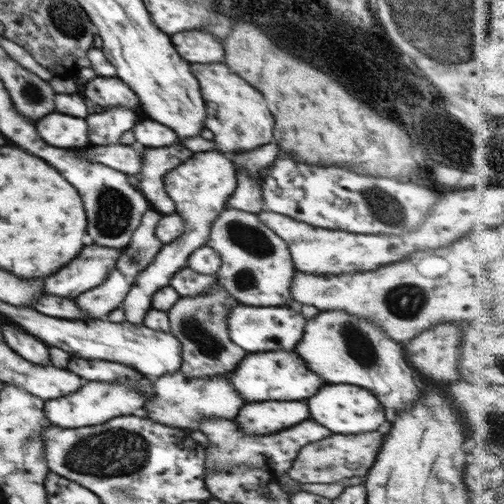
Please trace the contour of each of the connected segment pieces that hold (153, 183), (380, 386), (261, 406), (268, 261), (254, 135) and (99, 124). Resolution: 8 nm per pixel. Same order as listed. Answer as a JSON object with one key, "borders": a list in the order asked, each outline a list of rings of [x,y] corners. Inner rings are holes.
{"borders":[[[[174,144],[168,148],[146,148],[142,150],[142,170],[138,177],[141,193],[149,201],[152,209],[167,215],[176,213],[176,207],[164,190],[164,176],[190,158],[192,152],[182,144]]],[[[330,310],[330,312],[319,312],[316,316],[307,319],[302,340],[298,342],[294,351],[306,360],[308,368],[314,374],[322,376],[326,382],[330,382],[330,384],[356,384],[356,386],[370,390],[380,400],[384,412],[388,414],[386,420],[390,420],[390,422],[398,416],[398,412],[408,410],[420,396],[420,386],[414,380],[412,368],[408,368],[408,364],[404,360],[402,346],[395,340],[392,342],[390,336],[384,334],[369,320],[352,316],[347,312]]],[[[254,402],[246,404],[235,418],[246,435],[266,435],[304,422],[308,416],[302,402]]],[[[225,208],[212,222],[205,245],[213,248],[220,255],[220,270],[218,270],[218,274],[215,274],[217,282],[240,304],[248,306],[296,306],[291,295],[294,266],[292,266],[288,245],[273,230],[270,230],[257,214],[235,208]]],[[[192,64],[192,72],[200,82],[202,98],[216,104],[216,108],[206,108],[206,128],[214,132],[218,152],[231,156],[244,150],[254,150],[272,140],[274,118],[266,106],[264,96],[256,88],[252,88],[240,76],[232,74],[224,64]]],[[[110,106],[106,112],[98,116],[88,116],[88,130],[90,130],[90,142],[96,146],[108,146],[116,144],[118,138],[128,132],[136,124],[138,116],[134,110],[124,108],[124,106]]]]}

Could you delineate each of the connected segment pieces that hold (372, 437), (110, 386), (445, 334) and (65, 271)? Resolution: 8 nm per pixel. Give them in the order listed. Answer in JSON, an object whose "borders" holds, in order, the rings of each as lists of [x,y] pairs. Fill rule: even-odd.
{"borders":[[[[370,432],[370,434],[332,434],[320,442],[310,442],[304,448],[300,448],[292,468],[286,473],[296,482],[306,484],[328,484],[352,478],[352,476],[364,476],[368,474],[370,466],[374,464],[378,450],[382,446],[382,434]]],[[[88,381],[88,384],[84,384],[76,394],[46,401],[44,413],[46,413],[46,418],[52,426],[76,429],[105,425],[111,419],[135,414],[138,409],[143,408],[145,402],[144,394],[138,390],[137,386],[130,383]]],[[[458,324],[434,325],[408,342],[408,360],[434,382],[454,382],[460,371],[461,336]]],[[[96,244],[86,246],[78,254],[78,258],[74,258],[74,262],[70,262],[44,282],[44,290],[54,296],[76,298],[78,294],[100,286],[113,270],[120,255],[120,249]]]]}

